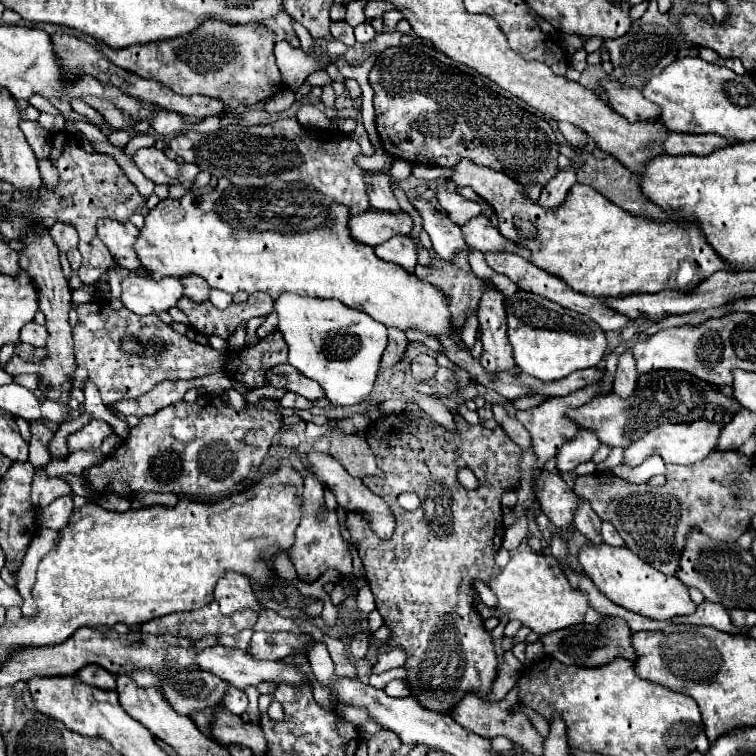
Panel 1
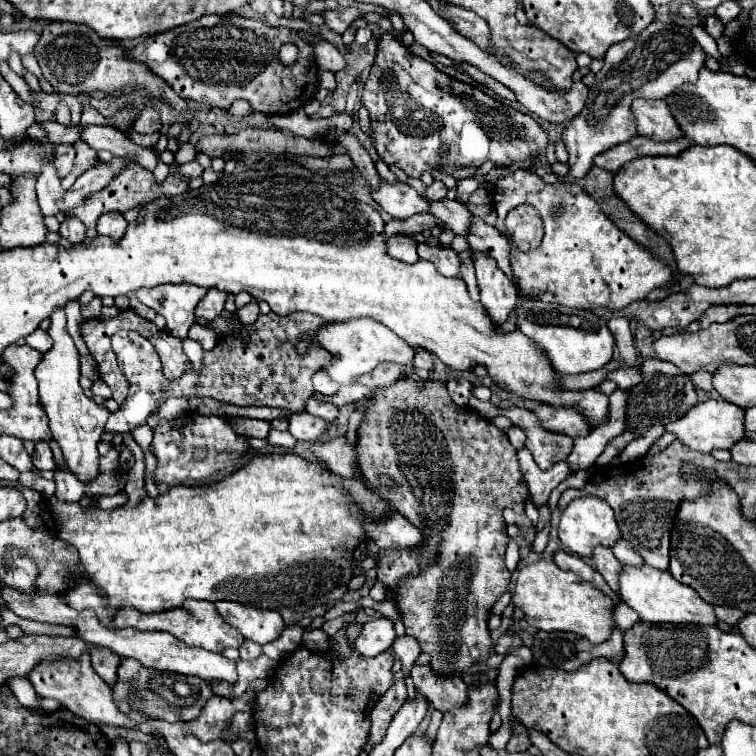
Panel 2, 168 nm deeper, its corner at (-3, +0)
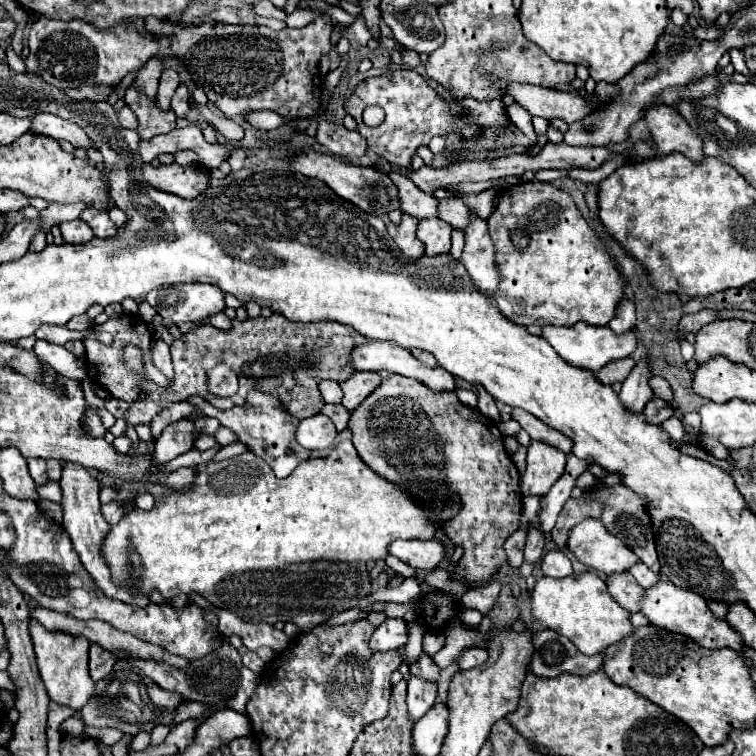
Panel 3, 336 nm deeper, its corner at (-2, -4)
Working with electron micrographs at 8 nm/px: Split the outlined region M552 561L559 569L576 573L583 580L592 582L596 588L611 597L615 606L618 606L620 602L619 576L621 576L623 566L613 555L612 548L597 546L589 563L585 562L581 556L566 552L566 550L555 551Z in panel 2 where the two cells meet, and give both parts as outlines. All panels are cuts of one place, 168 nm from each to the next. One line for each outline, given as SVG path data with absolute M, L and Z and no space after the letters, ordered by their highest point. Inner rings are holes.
M597 546L589 564L605 579L611 591L620 596L619 576L623 566L613 555L612 548Z
M560 550L555 551L552 561L559 569L576 573L576 575L582 577L583 580L592 582L592 584L596 585L596 588L601 589L601 591L604 591L605 594L611 597L615 606L618 606L620 596L611 591L605 579L603 579L593 566L590 566L588 562L585 562L584 558L572 554L571 552L566 552L566 550Z

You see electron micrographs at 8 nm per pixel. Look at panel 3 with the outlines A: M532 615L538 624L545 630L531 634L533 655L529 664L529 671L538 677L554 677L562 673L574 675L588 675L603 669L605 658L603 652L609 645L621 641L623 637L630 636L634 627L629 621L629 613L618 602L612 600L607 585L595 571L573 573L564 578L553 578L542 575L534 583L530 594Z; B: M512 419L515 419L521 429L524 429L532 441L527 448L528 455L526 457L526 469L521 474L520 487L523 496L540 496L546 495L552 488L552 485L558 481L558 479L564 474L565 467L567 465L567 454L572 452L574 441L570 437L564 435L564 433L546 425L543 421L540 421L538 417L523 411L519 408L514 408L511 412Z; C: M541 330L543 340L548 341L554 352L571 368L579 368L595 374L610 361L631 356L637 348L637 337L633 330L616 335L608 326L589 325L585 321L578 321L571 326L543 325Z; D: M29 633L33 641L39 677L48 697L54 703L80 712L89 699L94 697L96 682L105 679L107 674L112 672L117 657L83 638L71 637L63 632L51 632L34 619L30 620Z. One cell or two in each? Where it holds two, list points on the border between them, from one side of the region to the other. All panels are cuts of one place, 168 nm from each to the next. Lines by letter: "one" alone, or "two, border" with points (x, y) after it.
A: two, border (545, 629), (550, 628), (567, 636), (582, 652), (588, 655), (598, 652), (602, 653)
B: two, border (532, 440), (541, 440), (559, 448), (566, 454)
C: one
D: two, border (90, 644), (88, 649), (88, 672), (95, 682)

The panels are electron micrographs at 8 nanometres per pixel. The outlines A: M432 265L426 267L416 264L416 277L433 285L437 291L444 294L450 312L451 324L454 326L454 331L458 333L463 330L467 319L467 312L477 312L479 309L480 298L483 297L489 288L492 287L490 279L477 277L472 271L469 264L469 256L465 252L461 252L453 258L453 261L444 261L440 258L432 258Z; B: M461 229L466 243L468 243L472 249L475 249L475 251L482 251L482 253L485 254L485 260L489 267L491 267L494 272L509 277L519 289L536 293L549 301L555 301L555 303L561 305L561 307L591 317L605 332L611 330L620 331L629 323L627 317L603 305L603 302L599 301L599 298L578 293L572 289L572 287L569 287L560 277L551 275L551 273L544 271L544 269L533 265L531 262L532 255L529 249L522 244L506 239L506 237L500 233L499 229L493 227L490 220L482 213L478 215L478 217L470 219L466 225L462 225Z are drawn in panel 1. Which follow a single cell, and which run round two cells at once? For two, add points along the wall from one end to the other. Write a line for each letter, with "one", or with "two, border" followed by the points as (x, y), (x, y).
A: one
B: two, border (485, 254), (487, 252), (511, 252), (522, 256), (530, 262)

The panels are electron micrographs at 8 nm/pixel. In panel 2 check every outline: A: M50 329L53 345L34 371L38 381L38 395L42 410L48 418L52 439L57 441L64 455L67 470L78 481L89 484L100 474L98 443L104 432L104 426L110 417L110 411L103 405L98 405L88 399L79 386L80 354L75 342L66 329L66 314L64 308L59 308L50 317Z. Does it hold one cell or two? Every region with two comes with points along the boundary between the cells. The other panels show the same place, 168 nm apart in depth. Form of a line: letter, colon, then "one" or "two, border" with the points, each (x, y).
A: one

